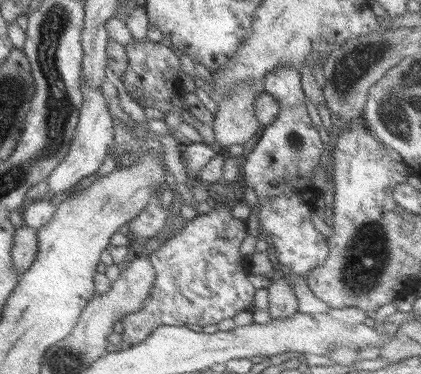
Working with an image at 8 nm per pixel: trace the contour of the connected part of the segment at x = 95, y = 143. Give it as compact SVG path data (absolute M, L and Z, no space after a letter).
M80 80L80 94L82 94L82 102L78 109L77 122L67 153L46 177L48 192L52 199L59 195L60 192L70 191L70 188L76 182L80 182L84 176L90 176L90 174L94 173L102 164L102 160L106 158L106 146L113 145L112 118L110 118L104 103L102 93L100 90L94 89L94 87L88 87L84 81Z

